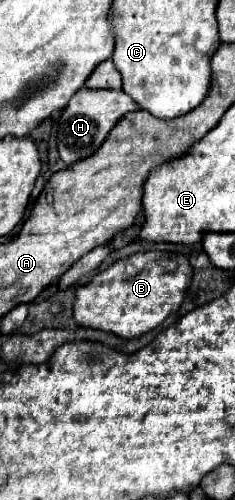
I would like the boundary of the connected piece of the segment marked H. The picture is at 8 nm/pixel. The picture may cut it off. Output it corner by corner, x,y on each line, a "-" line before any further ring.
80,88
68,106
60,114
60,126
58,126
58,154
66,164
74,164
78,160
84,160
92,156
112,126
116,124
118,118
122,118
128,112
134,112
138,104
124,94
122,90
90,90
90,88

